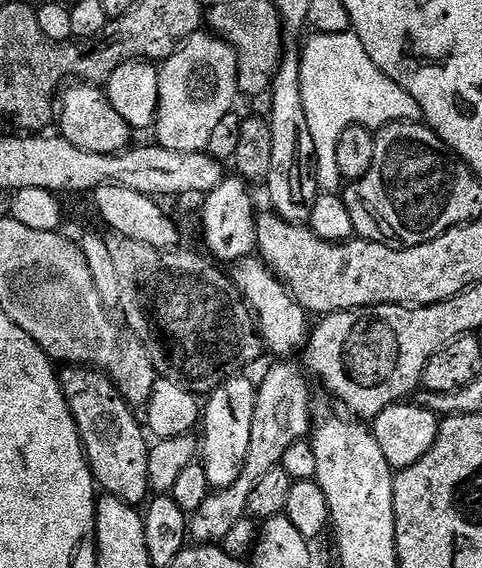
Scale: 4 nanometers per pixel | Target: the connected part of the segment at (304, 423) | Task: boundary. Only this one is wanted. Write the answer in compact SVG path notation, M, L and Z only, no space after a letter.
M276 362L276 365L264 376L264 381L259 381L256 390L256 405L254 406L254 422L250 426L250 450L246 454L246 462L242 466L242 474L238 482L225 488L217 488L198 506L196 512L191 513L188 530L191 539L200 546L216 546L226 538L226 533L234 526L234 522L245 519L250 500L250 490L254 490L254 482L266 474L266 470L277 467L286 450L294 446L294 442L305 439L310 432L310 416L308 420L308 388L304 385L304 376L295 368L292 362Z

